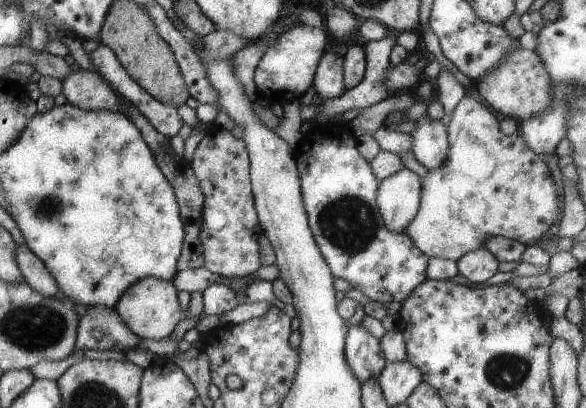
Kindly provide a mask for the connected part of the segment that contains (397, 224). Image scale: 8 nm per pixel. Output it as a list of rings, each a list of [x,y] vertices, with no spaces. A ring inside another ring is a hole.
[[[406,167],[379,182],[375,201],[389,231],[405,234],[406,225],[417,215],[420,193],[420,178]]]

